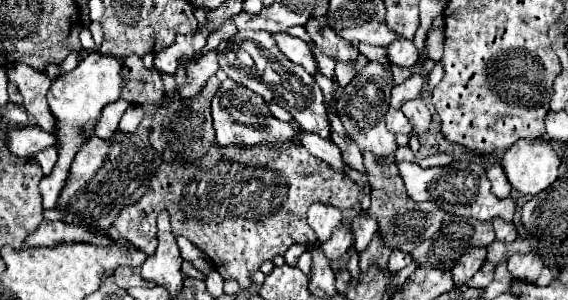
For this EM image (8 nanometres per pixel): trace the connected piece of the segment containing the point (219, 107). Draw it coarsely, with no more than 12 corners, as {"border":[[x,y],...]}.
{"border":[[222,81],[212,99],[216,143],[298,141],[262,97]]}

